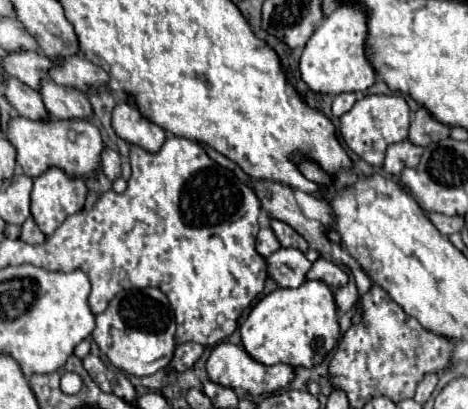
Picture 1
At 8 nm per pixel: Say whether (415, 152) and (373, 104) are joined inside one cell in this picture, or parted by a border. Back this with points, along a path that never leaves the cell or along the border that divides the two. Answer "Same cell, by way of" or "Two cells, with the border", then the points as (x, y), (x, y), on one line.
Two cells, with the border (382, 167), (388, 146), (392, 145), (393, 143), (400, 143), (401, 141), (408, 140)

